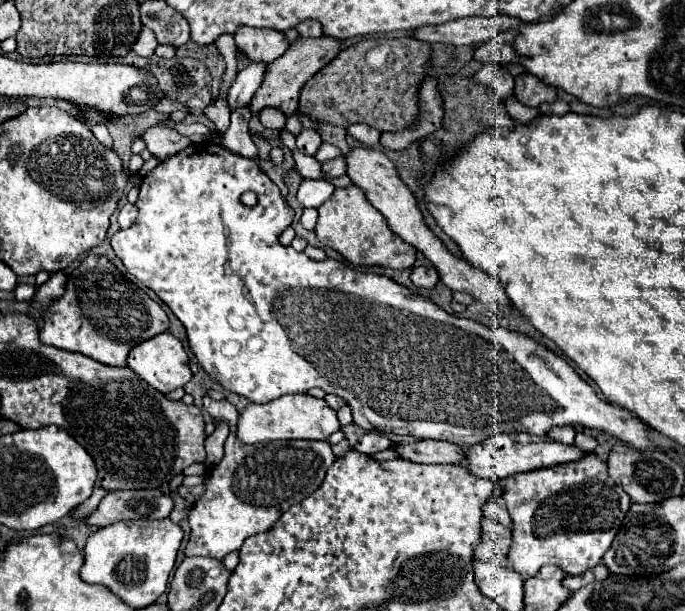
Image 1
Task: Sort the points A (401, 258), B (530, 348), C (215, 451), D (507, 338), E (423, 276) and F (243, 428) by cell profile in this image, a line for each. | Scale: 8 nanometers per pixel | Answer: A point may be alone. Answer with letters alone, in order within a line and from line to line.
A
B D
C
E
F

